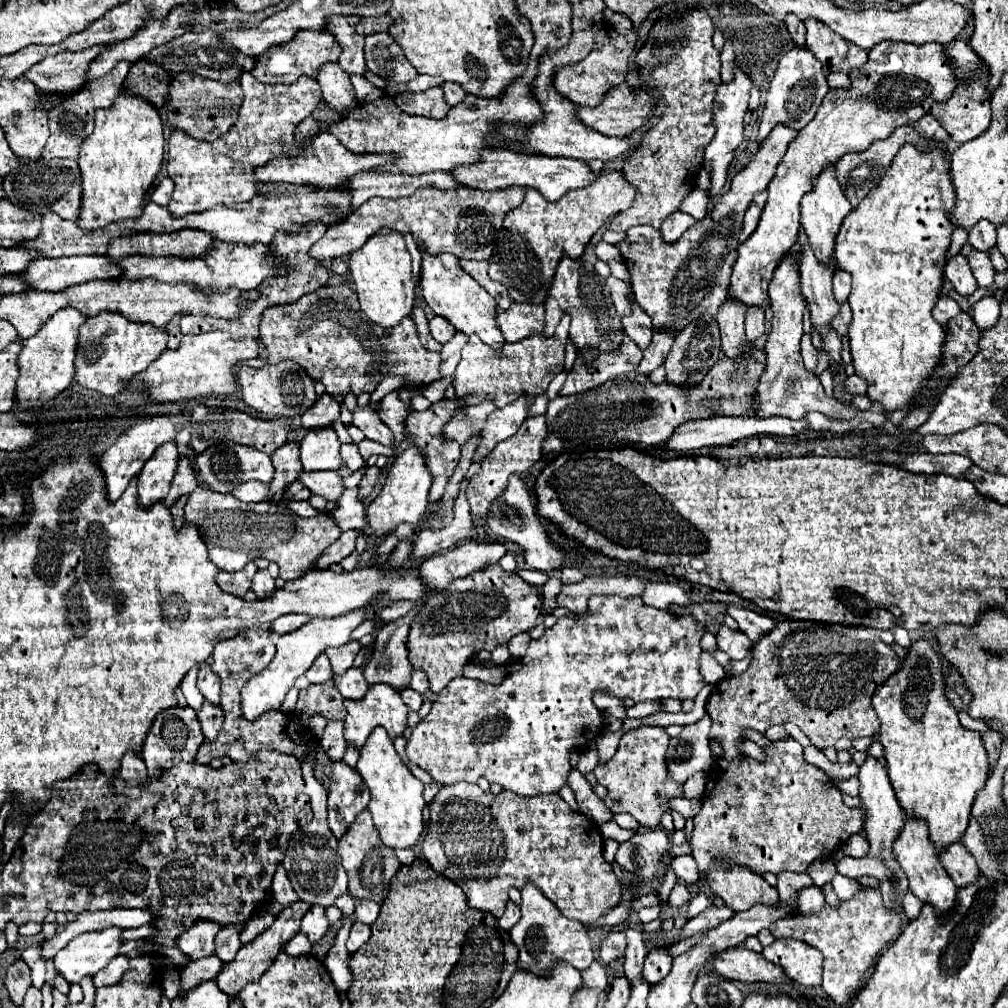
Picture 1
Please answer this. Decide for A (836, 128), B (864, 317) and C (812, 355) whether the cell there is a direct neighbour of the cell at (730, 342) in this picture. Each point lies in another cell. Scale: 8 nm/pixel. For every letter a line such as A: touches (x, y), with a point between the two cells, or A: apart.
A: touches (738, 300)
B: apart
C: apart

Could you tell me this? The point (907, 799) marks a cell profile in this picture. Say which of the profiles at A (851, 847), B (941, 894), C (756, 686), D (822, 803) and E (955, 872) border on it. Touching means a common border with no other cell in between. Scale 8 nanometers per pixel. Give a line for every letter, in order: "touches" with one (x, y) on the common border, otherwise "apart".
A: apart
B: touches (927, 827)
C: touches (873, 694)
D: apart
E: touches (949, 844)

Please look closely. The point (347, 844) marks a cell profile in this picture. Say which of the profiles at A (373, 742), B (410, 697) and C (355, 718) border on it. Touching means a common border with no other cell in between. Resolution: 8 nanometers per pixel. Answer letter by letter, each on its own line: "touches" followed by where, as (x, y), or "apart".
A: touches (376, 830)
B: apart
C: apart

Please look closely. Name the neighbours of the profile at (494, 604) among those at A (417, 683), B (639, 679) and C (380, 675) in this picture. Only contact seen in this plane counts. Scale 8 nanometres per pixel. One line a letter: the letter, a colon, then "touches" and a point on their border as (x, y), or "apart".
A: touches (425, 673)
B: touches (449, 682)
C: touches (409, 632)

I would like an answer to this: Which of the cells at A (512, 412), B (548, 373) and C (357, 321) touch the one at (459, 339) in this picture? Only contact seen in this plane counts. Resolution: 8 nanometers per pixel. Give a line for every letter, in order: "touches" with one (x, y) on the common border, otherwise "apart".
A: apart
B: touches (460, 355)
C: touches (440, 365)

